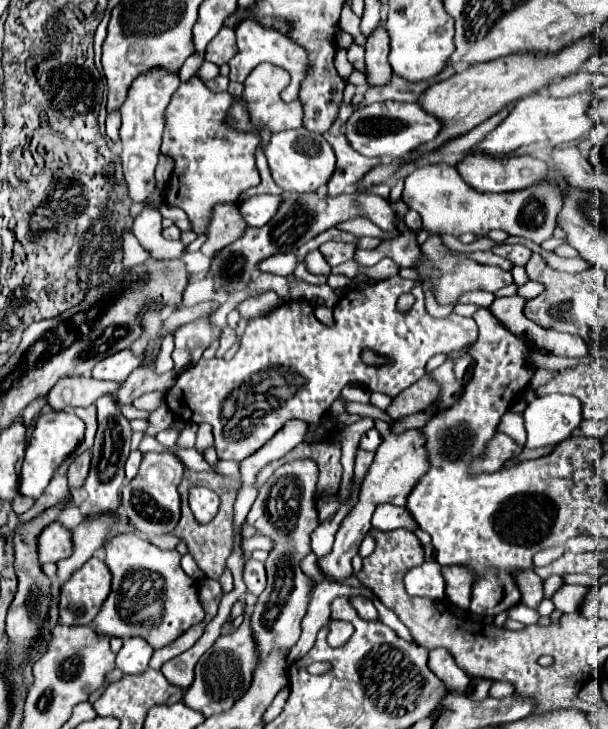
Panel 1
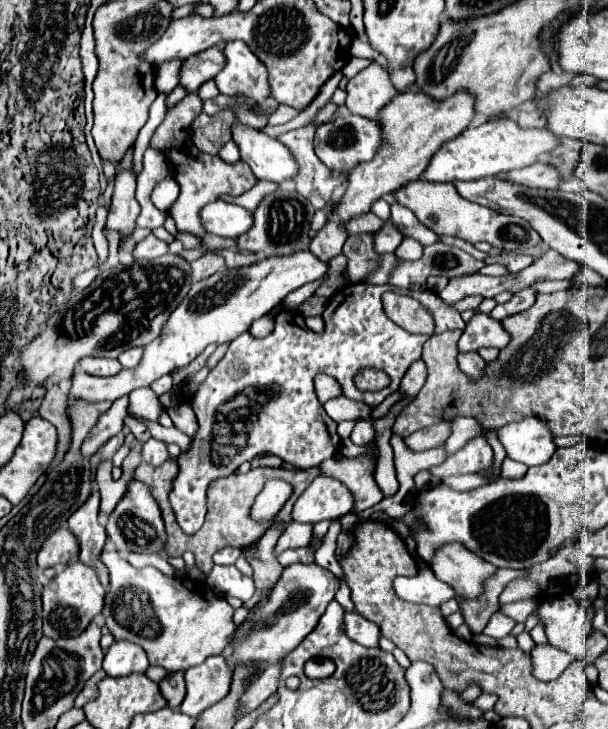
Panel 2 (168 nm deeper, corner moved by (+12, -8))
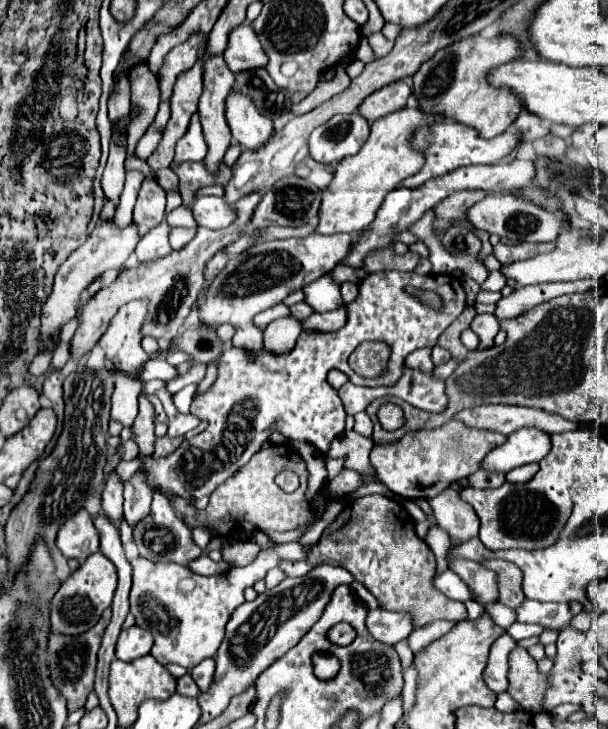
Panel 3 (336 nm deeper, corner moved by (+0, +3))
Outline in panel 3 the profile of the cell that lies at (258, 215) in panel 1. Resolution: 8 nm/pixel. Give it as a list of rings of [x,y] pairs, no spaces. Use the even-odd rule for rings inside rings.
[[[200,197],[192,203],[192,215],[198,227],[206,229],[224,229],[230,225],[232,217],[236,217],[230,203],[222,197]]]

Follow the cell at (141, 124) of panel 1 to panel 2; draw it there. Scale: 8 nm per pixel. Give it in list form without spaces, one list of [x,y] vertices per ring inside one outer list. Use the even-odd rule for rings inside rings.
[[[134,168],[120,170],[114,178],[112,208],[108,212],[108,230],[120,230],[122,236],[130,234],[136,226],[136,216],[140,214],[140,204],[134,198],[136,192],[136,172]]]

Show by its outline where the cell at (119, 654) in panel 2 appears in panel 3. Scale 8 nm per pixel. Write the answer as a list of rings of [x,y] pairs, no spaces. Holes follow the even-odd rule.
[[[138,625],[130,629],[122,629],[118,637],[118,647],[116,647],[116,657],[120,661],[134,661],[138,657],[144,657],[152,649],[152,633],[148,629],[142,629]]]

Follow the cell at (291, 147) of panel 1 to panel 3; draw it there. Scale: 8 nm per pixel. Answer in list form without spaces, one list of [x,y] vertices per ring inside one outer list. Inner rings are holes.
[[[232,91],[226,97],[226,123],[232,131],[232,137],[240,141],[246,149],[258,149],[272,137],[272,121],[250,103],[250,97],[244,93]]]

